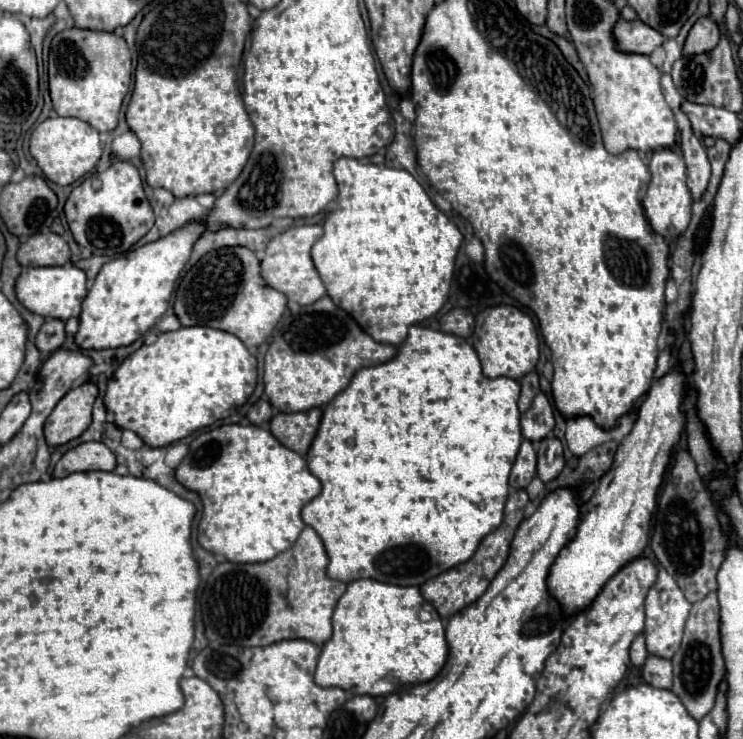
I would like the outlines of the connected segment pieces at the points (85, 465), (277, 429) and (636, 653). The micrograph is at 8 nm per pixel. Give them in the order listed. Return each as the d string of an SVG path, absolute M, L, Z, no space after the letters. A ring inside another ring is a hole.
M98 441L80 443L74 449L66 451L54 467L54 477L66 477L76 471L114 471L116 457L114 453Z
M310 409L304 413L278 413L270 421L270 431L284 441L290 449L296 449L296 453L306 455L310 449L310 443L316 435L316 429L322 419L322 409Z
M638 635L630 649L630 661L634 667L642 667L642 635Z

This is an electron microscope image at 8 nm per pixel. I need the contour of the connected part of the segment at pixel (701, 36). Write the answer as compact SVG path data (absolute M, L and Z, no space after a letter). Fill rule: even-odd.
M700 17L686 37L684 55L698 55L712 51L718 45L718 41L720 41L718 25L712 21L712 17Z

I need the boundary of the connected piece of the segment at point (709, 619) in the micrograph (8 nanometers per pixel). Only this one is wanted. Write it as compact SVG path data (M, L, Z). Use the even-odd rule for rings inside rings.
M712 591L708 597L692 605L690 617L686 621L682 645L672 657L674 665L674 687L672 691L684 701L688 713L700 721L714 705L718 685L726 675L724 657L722 657L722 645L720 645L720 605L718 595Z

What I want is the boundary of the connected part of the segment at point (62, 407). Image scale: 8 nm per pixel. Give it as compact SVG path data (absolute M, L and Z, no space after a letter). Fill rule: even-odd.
M86 381L70 389L50 413L44 435L50 447L64 445L82 435L92 421L92 405L98 397L98 387L92 381Z

